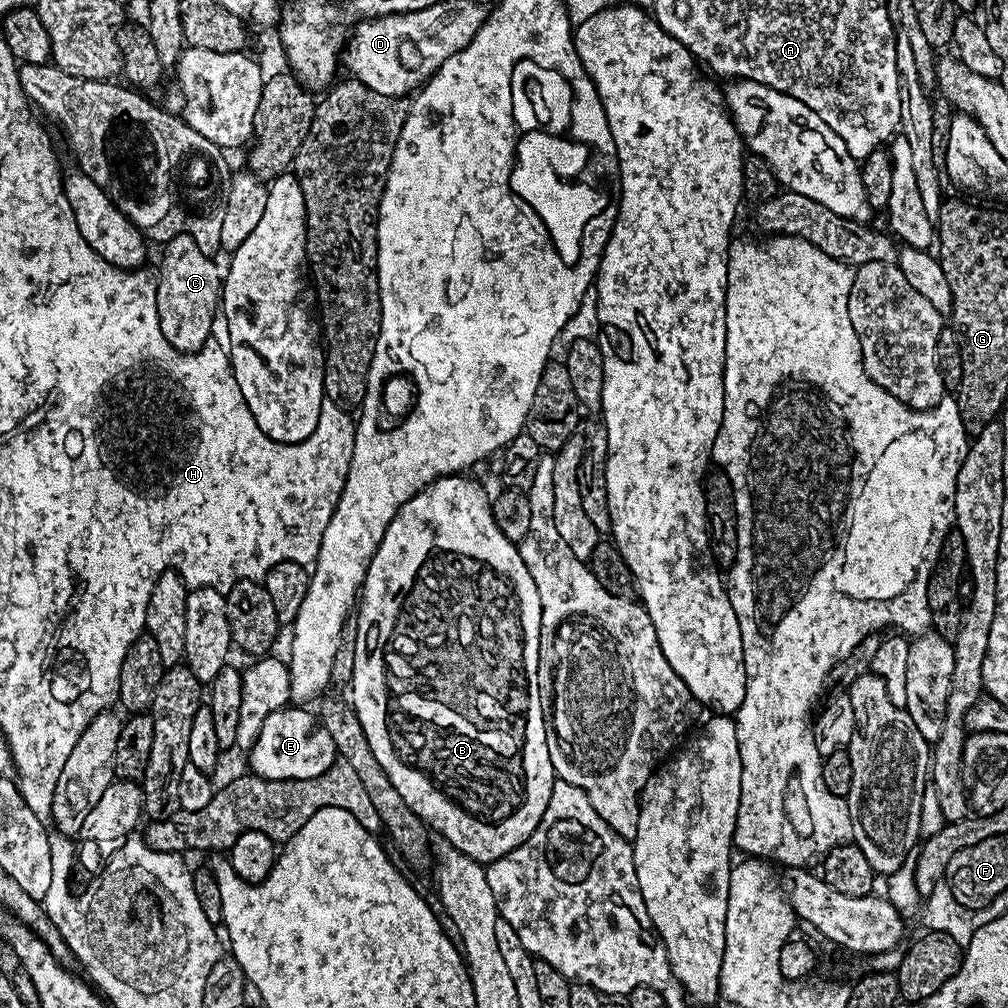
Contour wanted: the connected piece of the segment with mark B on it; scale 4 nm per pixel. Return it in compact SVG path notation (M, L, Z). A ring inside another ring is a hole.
M457 474L439 476L433 484L427 484L421 492L411 496L398 514L394 514L390 526L386 526L386 534L360 589L356 616L358 638L350 703L358 714L358 722L362 722L362 730L366 730L366 742L370 742L374 758L378 758L378 766L386 770L390 782L394 782L394 790L402 794L402 802L406 802L439 839L450 842L450 846L485 866L522 846L522 842L534 834L538 822L542 822L542 814L546 814L550 802L550 790L558 777L550 762L538 686L542 602L538 598L538 586L534 586L534 578L530 578L530 570L526 570L526 562L522 562L519 547L512 544L510 538L498 530L498 522L494 522L490 492L478 481L471 480L468 474Z

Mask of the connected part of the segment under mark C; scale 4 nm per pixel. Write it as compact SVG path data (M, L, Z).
M195 250L168 252L160 260L156 305L162 334L174 350L196 354L209 343L212 319L217 319L222 304L222 268L213 257Z

